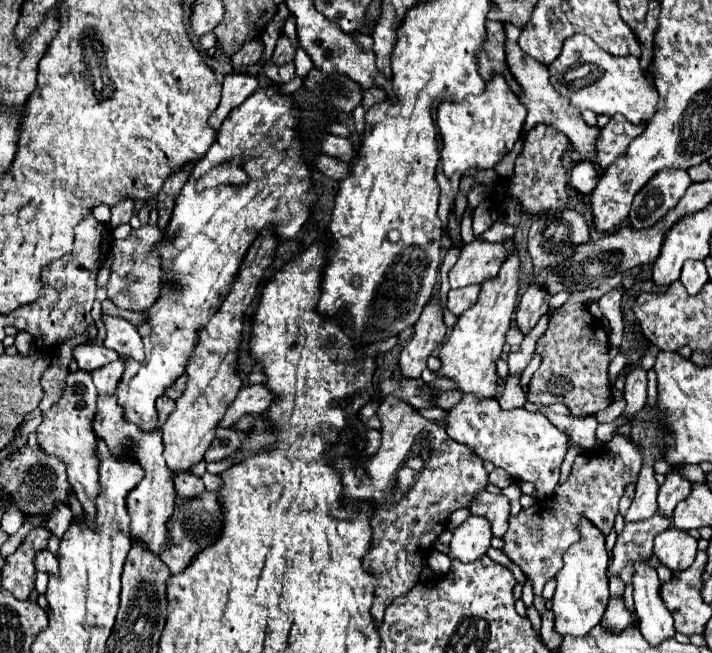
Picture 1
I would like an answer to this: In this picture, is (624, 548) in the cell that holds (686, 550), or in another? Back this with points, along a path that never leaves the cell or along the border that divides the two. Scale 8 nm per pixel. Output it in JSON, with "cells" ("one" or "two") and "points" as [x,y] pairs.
{"cells":"two","points":[[653,554],[654,538],[658,536],[658,534],[664,533],[666,530],[668,530],[668,528],[671,528],[672,526]]}

